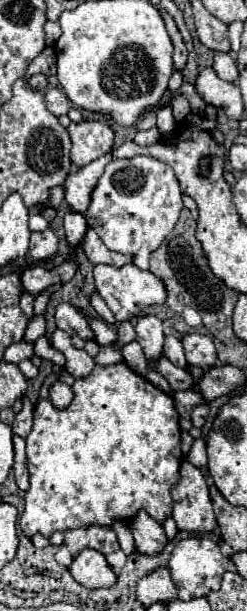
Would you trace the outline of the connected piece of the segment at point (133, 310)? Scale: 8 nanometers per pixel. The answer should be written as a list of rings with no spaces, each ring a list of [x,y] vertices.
[[[133,263],[125,265],[125,267],[95,265],[93,267],[93,277],[95,277],[95,289],[105,299],[107,307],[113,311],[117,323],[137,317],[149,305],[163,305],[165,299],[167,299],[165,283],[161,283],[161,279],[157,279],[151,271],[141,271]]]

